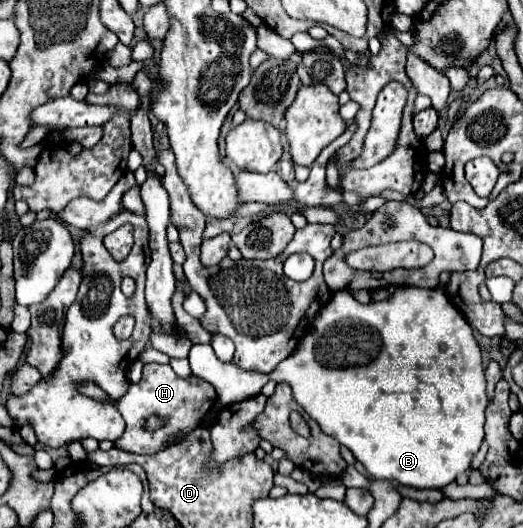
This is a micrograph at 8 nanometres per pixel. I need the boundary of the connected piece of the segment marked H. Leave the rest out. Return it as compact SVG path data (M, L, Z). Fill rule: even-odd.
M149 363L143 367L143 379L139 383L131 385L129 391L125 393L125 397L121 397L121 401L119 401L119 411L127 423L127 429L115 445L119 445L123 451L141 453L141 455L159 453L169 447L171 437L175 437L175 435L185 437L193 429L197 429L203 423L203 419L207 417L207 413L211 411L211 407L215 405L215 401L217 401L217 393L213 389L213 385L207 385L207 381L203 381L195 375L183 379L171 369L171 365ZM151 415L165 419L163 427L159 427L155 431L147 431L145 421Z

